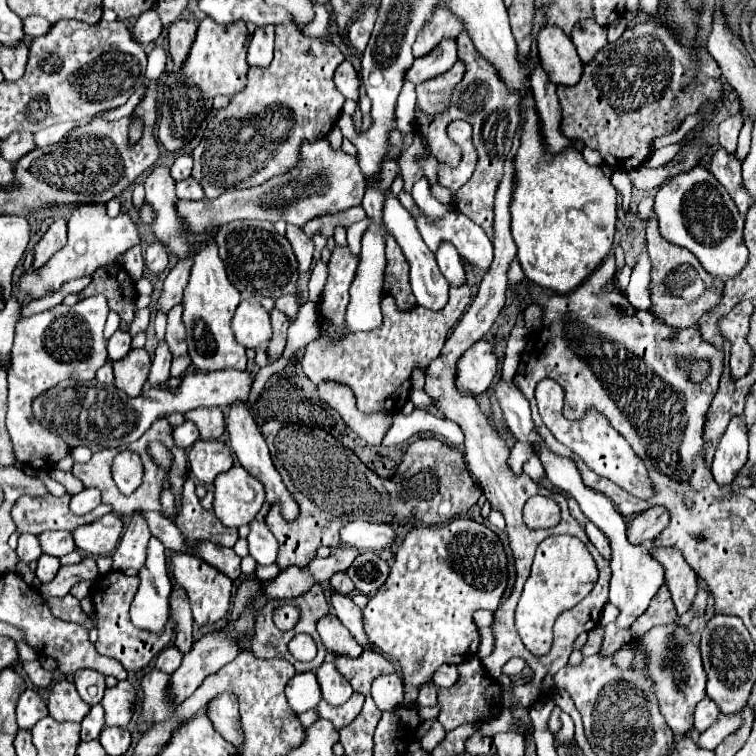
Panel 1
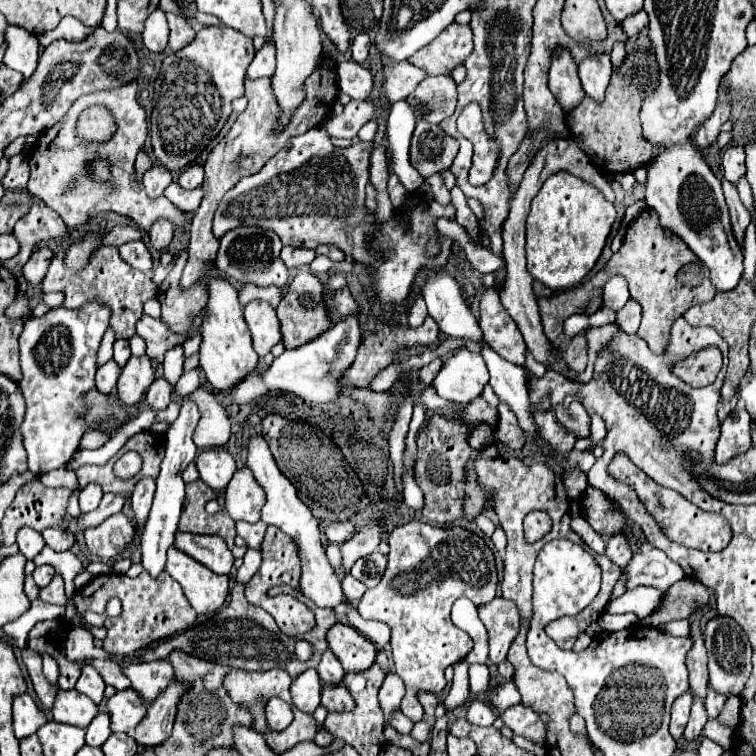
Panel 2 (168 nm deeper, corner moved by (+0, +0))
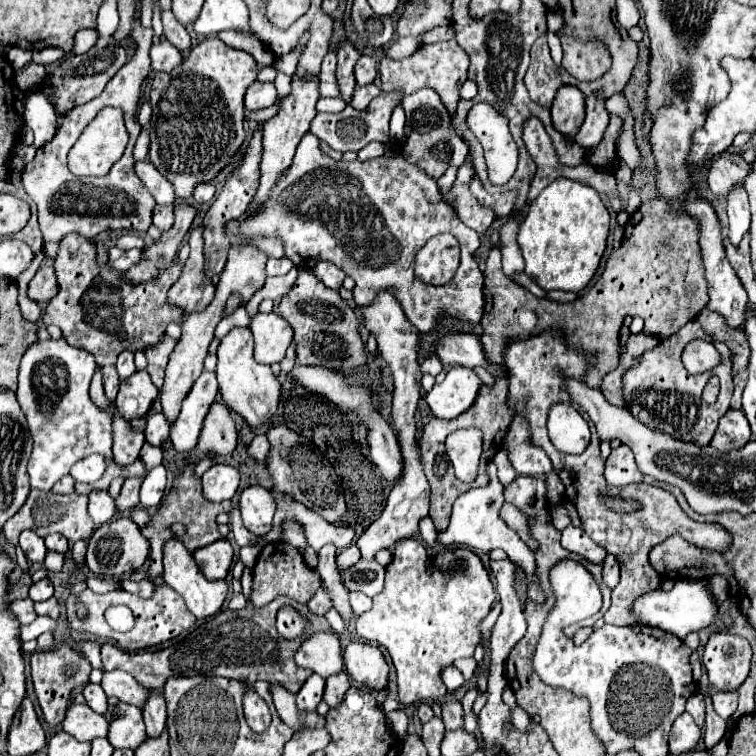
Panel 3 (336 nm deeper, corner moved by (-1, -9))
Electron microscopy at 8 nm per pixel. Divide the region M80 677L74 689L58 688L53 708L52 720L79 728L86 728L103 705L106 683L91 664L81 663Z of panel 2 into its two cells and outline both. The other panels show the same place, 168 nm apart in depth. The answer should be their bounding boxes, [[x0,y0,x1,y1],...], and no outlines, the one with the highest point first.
[[74,663,106,707],[52,688,99,728]]

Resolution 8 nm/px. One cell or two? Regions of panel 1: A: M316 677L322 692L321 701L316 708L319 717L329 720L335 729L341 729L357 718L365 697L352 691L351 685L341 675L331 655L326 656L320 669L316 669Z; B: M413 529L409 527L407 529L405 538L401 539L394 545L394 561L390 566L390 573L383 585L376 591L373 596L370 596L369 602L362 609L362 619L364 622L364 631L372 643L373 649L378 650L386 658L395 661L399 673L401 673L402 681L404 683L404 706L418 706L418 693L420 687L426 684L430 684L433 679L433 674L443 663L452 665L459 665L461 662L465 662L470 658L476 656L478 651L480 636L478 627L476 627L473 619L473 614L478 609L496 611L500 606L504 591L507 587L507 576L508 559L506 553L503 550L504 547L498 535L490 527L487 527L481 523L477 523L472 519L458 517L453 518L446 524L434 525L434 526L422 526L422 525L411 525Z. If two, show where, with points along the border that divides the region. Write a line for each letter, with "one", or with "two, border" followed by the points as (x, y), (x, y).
A: two, border (353, 692), (342, 704), (338, 705), (330, 704), (321, 698)
B: one

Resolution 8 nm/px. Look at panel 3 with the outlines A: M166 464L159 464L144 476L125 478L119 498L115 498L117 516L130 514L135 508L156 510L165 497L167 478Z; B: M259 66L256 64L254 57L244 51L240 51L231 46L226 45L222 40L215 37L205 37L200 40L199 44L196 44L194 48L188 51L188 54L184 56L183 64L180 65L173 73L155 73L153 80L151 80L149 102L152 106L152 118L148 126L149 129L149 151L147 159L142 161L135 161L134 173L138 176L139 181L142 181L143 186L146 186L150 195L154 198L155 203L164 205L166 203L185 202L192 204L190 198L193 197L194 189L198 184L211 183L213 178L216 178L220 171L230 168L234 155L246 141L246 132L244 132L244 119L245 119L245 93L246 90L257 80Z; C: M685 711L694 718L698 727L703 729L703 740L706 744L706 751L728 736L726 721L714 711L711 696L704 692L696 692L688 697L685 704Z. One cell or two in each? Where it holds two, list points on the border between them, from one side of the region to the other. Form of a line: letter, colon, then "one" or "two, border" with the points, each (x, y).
A: two, border (144, 476), (139, 490), (140, 506)
B: two, border (147, 159), (172, 186), (174, 197), (177, 200)
C: two, border (702, 692), (704, 697), (704, 725), (702, 728)

